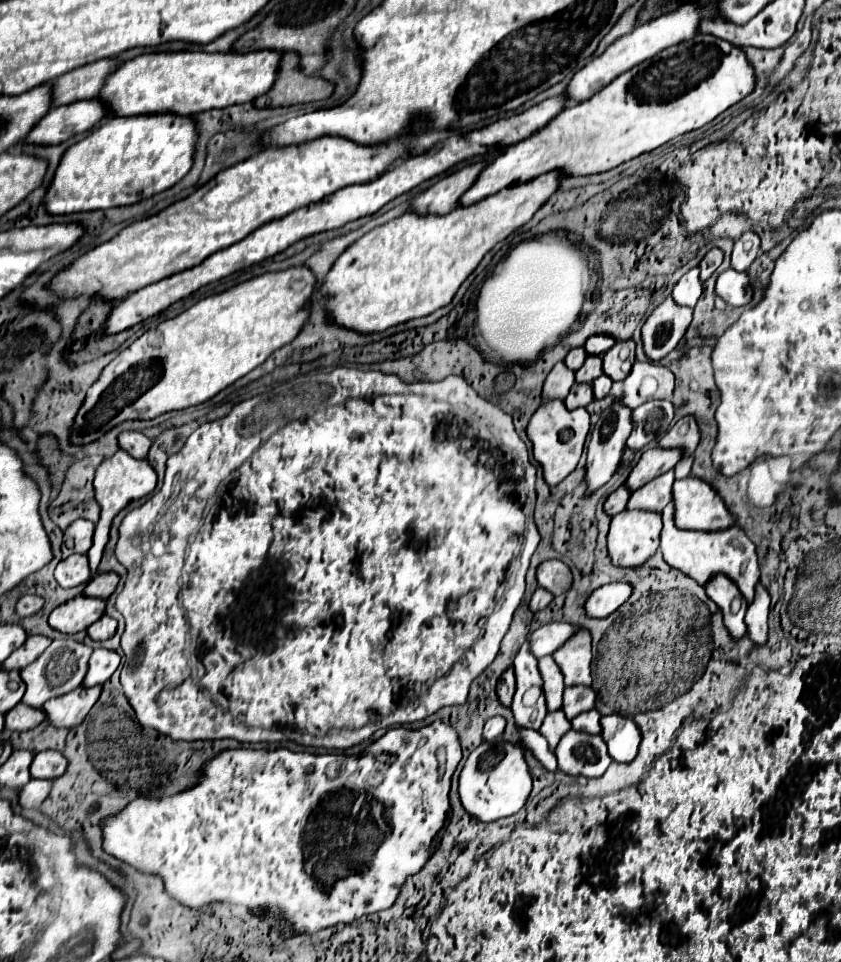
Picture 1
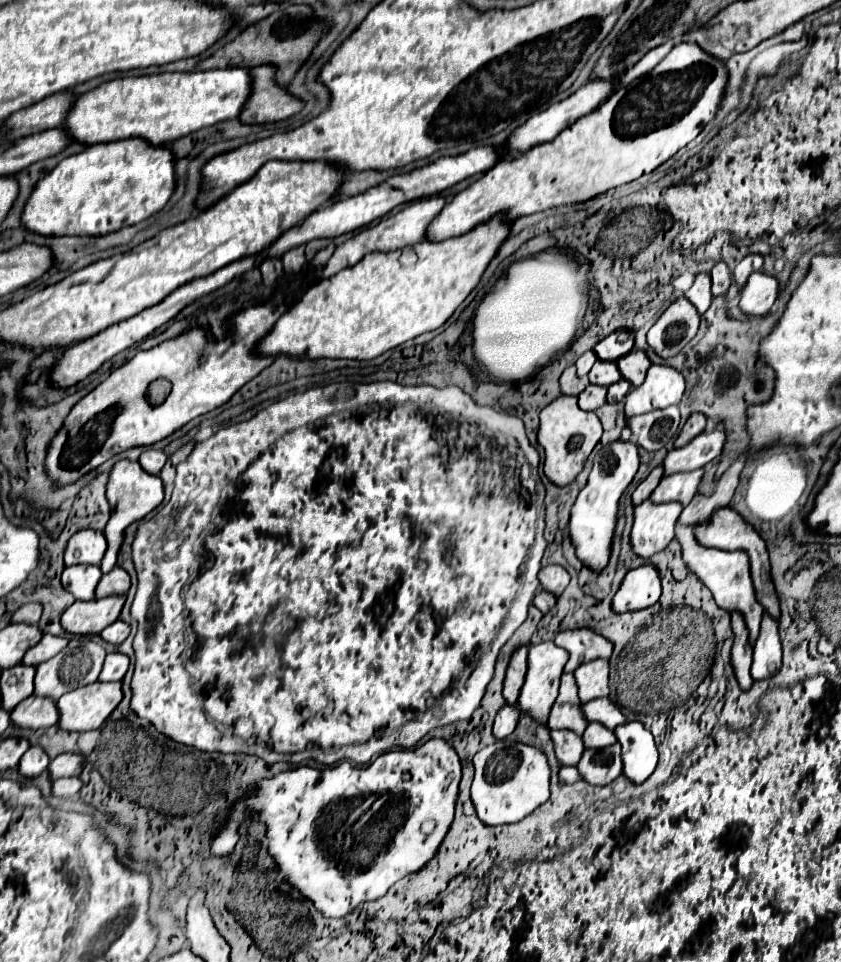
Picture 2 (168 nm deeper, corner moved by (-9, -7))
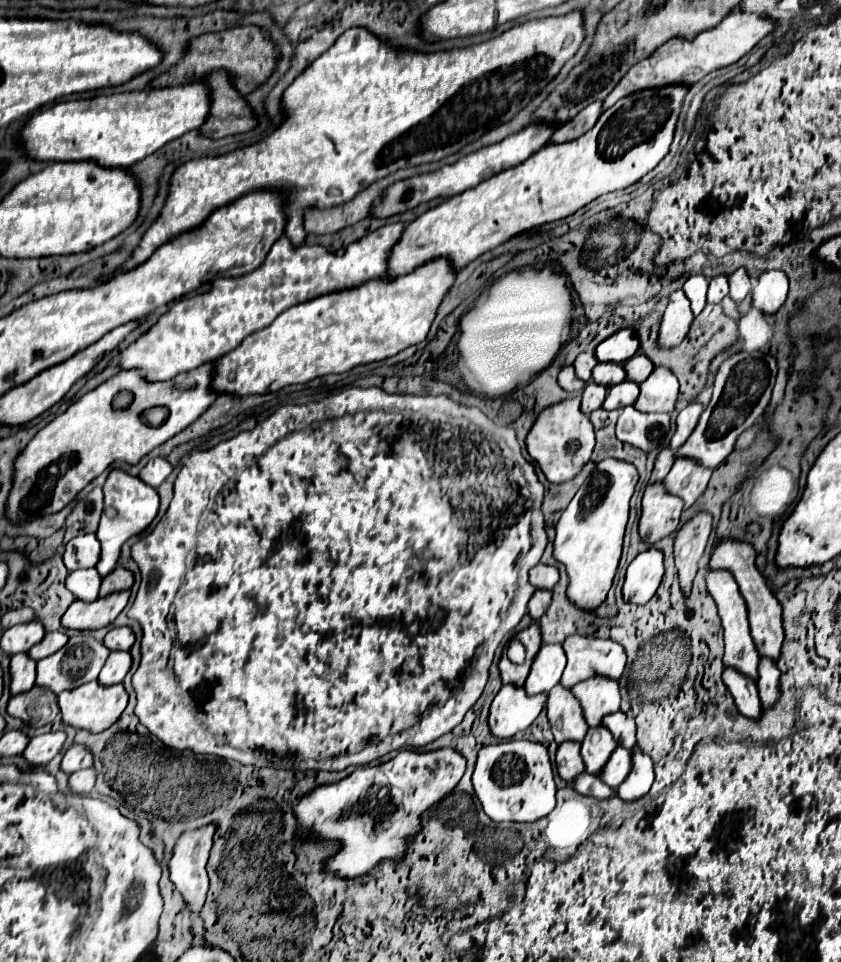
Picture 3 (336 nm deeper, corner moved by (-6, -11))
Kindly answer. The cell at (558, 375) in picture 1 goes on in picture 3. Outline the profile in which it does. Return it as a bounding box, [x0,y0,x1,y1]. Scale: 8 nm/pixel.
[558,366,586,392]

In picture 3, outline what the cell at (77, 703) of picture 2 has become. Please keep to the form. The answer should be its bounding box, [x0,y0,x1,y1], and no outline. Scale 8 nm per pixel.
[58,682,128,732]

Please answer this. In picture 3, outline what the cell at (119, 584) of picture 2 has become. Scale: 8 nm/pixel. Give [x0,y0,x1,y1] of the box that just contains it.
[100,566,134,596]

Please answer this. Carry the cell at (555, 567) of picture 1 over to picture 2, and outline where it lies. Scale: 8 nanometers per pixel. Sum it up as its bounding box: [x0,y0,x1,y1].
[539,566,569,596]

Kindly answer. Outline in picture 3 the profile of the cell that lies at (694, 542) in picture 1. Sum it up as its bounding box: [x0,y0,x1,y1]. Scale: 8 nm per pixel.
[706,570,758,678]

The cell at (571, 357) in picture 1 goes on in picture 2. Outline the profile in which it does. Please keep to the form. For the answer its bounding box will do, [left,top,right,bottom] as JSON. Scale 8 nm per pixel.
[575,350,597,376]

